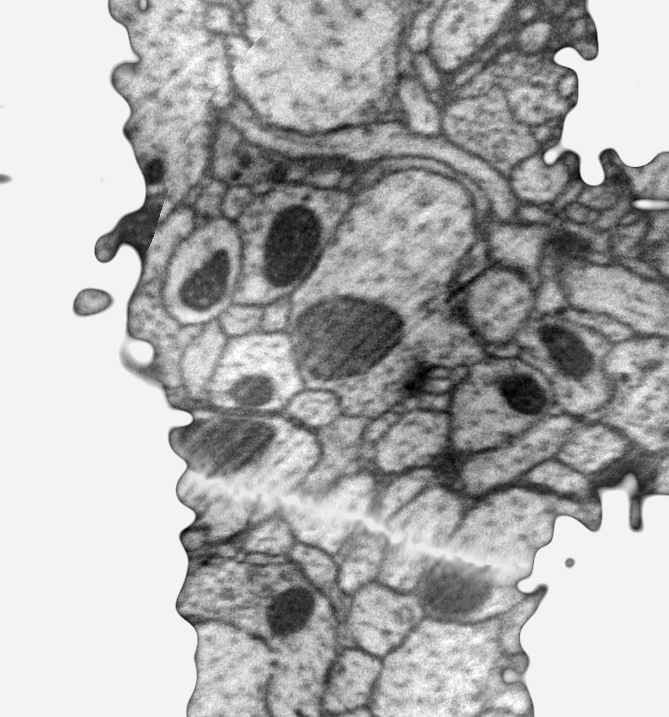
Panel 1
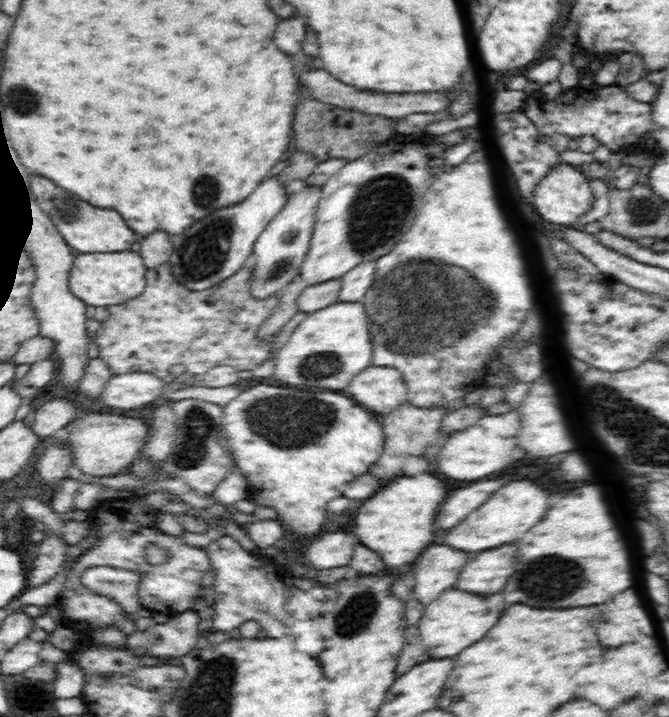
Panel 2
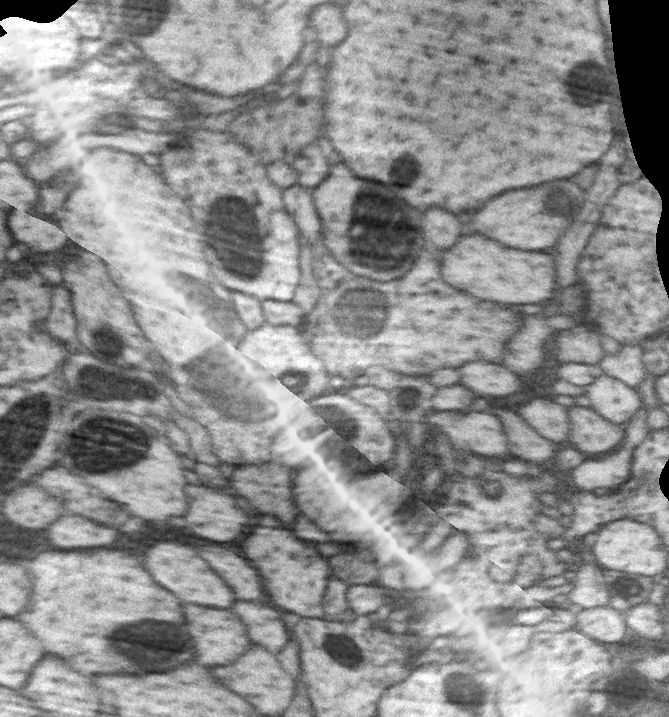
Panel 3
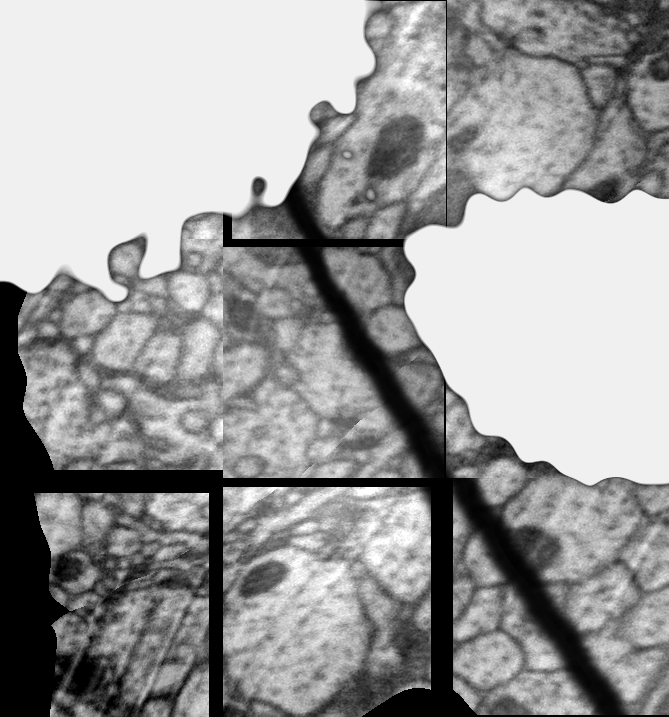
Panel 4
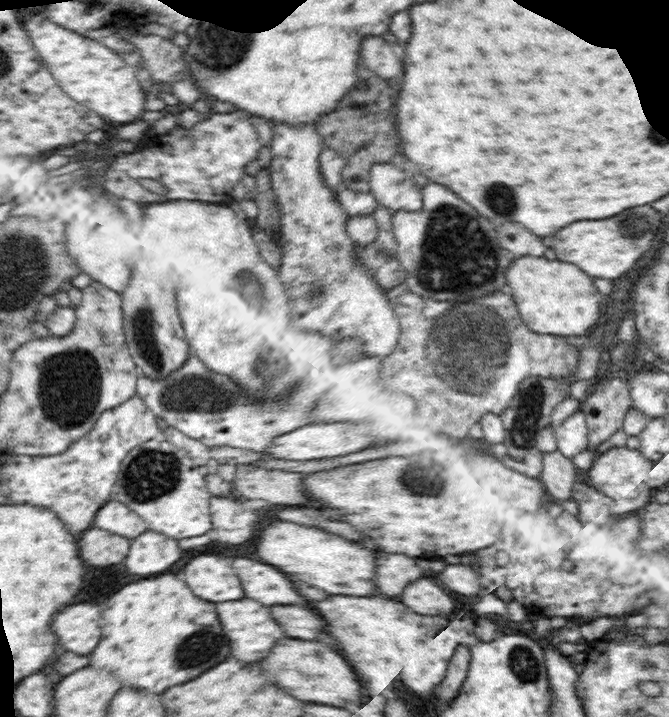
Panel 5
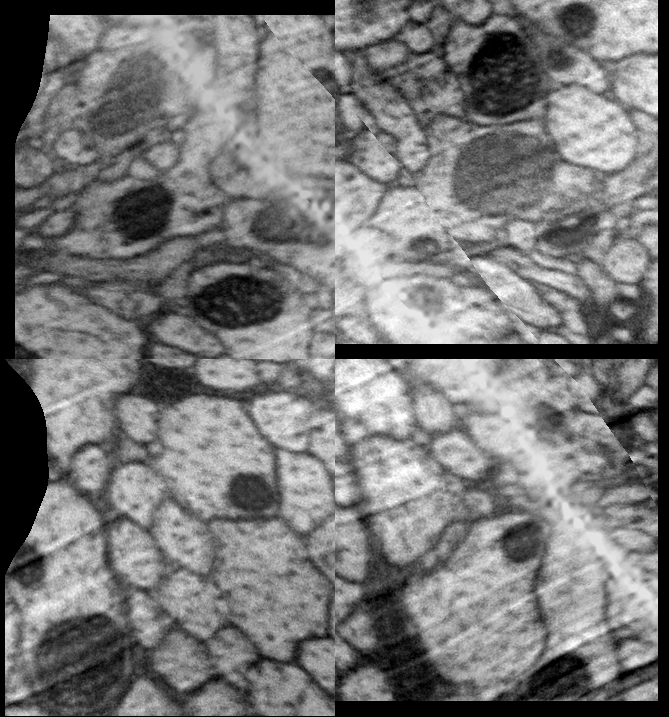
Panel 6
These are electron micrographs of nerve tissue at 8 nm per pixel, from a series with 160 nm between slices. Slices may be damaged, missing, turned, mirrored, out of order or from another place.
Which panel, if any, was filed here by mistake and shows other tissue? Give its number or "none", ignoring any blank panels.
none

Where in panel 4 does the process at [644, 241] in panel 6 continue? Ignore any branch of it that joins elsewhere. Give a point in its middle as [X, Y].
[130, 259]

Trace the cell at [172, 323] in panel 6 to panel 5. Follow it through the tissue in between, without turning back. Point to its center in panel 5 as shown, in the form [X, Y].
[115, 517]

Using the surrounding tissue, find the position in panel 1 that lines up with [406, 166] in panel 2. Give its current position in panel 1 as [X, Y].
[322, 189]

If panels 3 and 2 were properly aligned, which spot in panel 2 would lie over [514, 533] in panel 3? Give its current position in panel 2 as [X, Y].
[98, 544]

